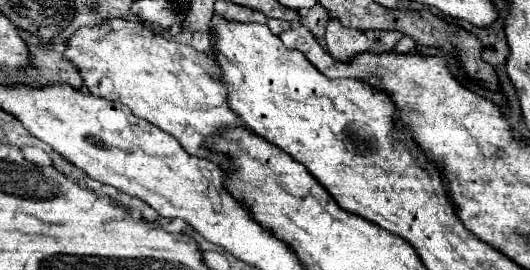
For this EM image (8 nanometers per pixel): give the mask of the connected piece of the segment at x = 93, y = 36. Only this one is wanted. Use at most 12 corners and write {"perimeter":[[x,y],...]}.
{"perimeter":[[126,19],[84,25],[64,59],[220,167],[242,125],[208,53]]}

